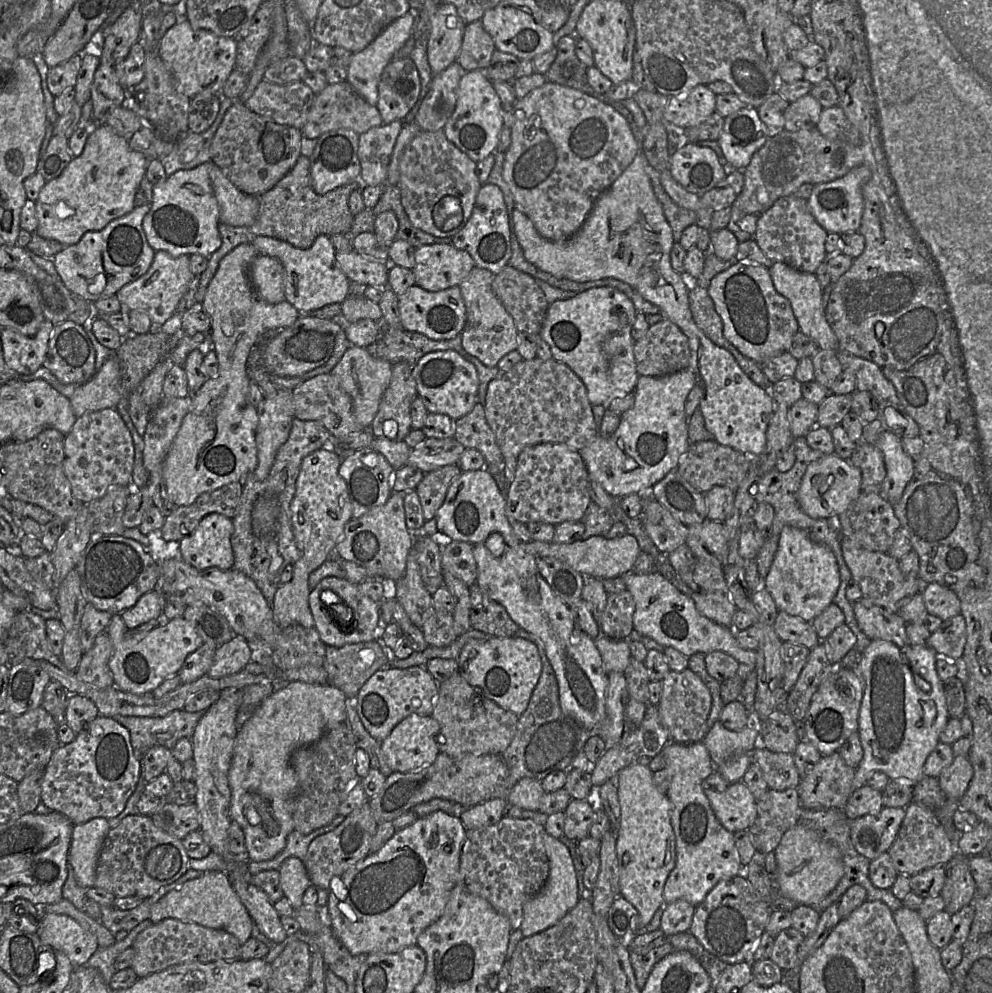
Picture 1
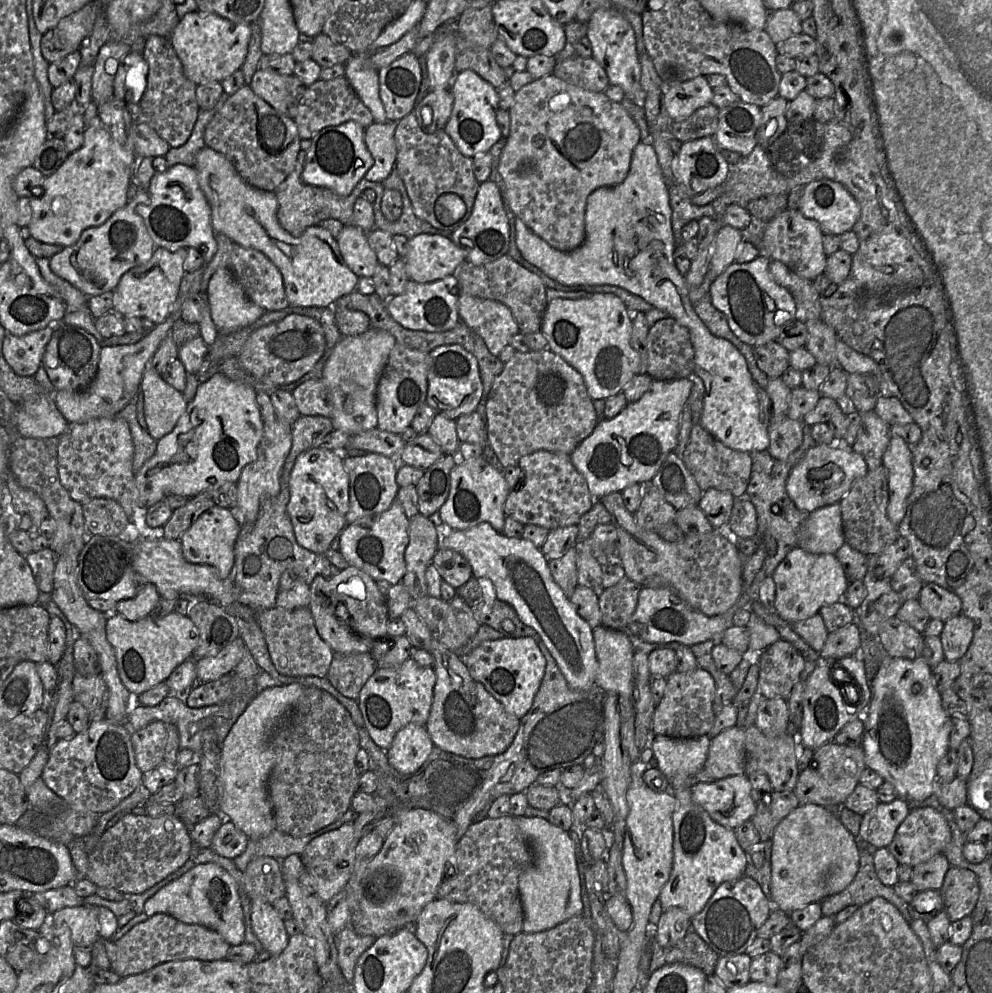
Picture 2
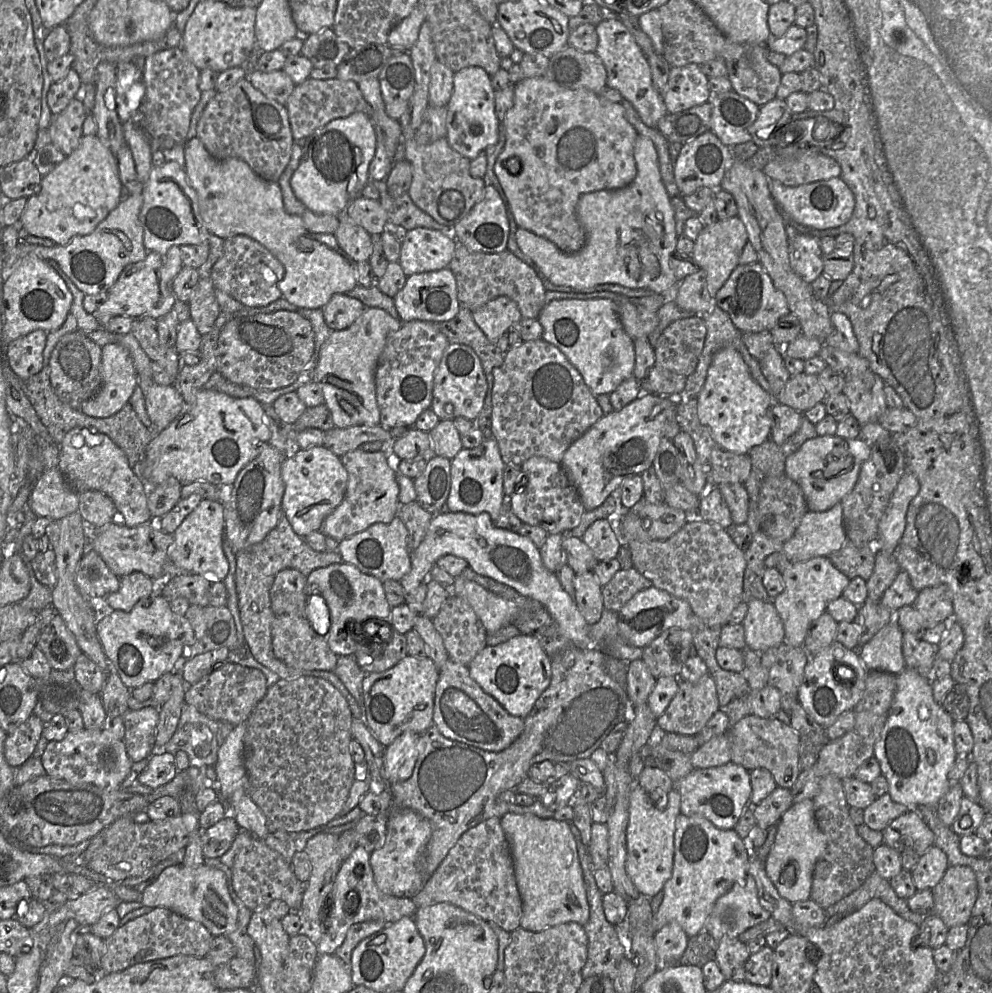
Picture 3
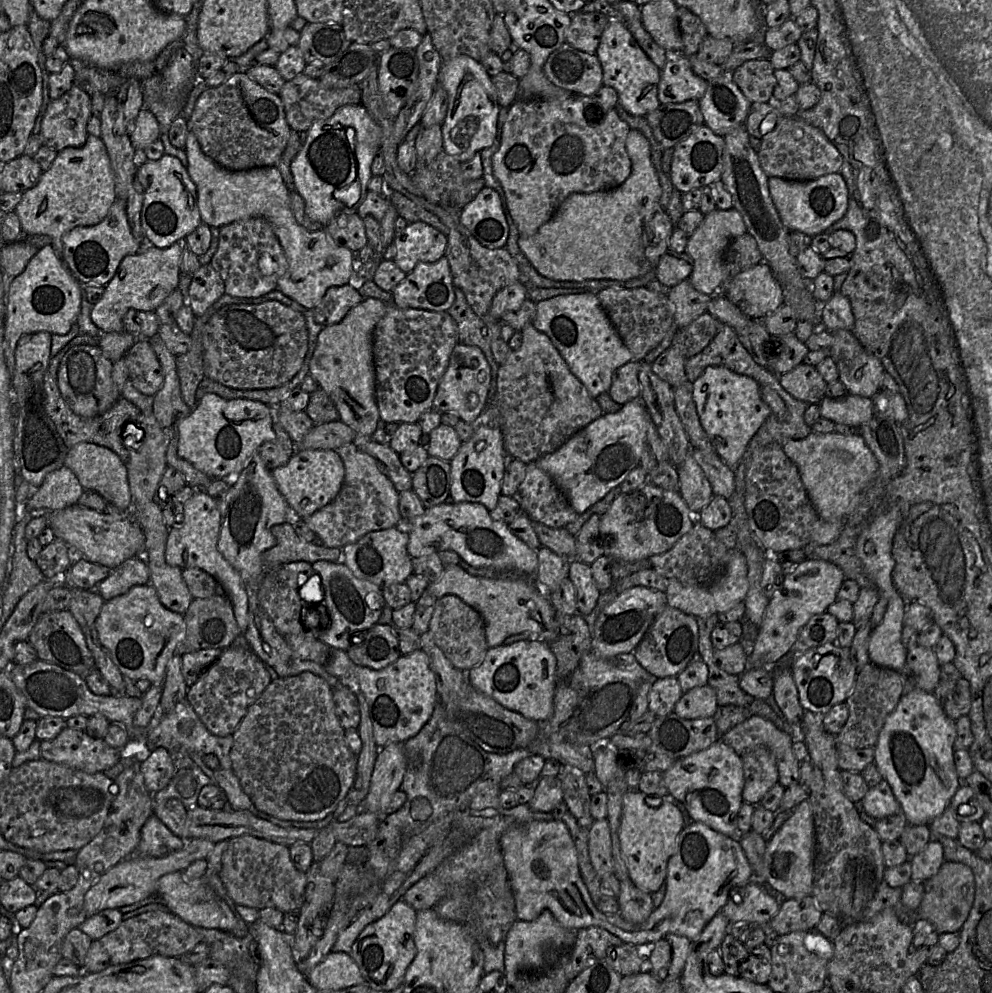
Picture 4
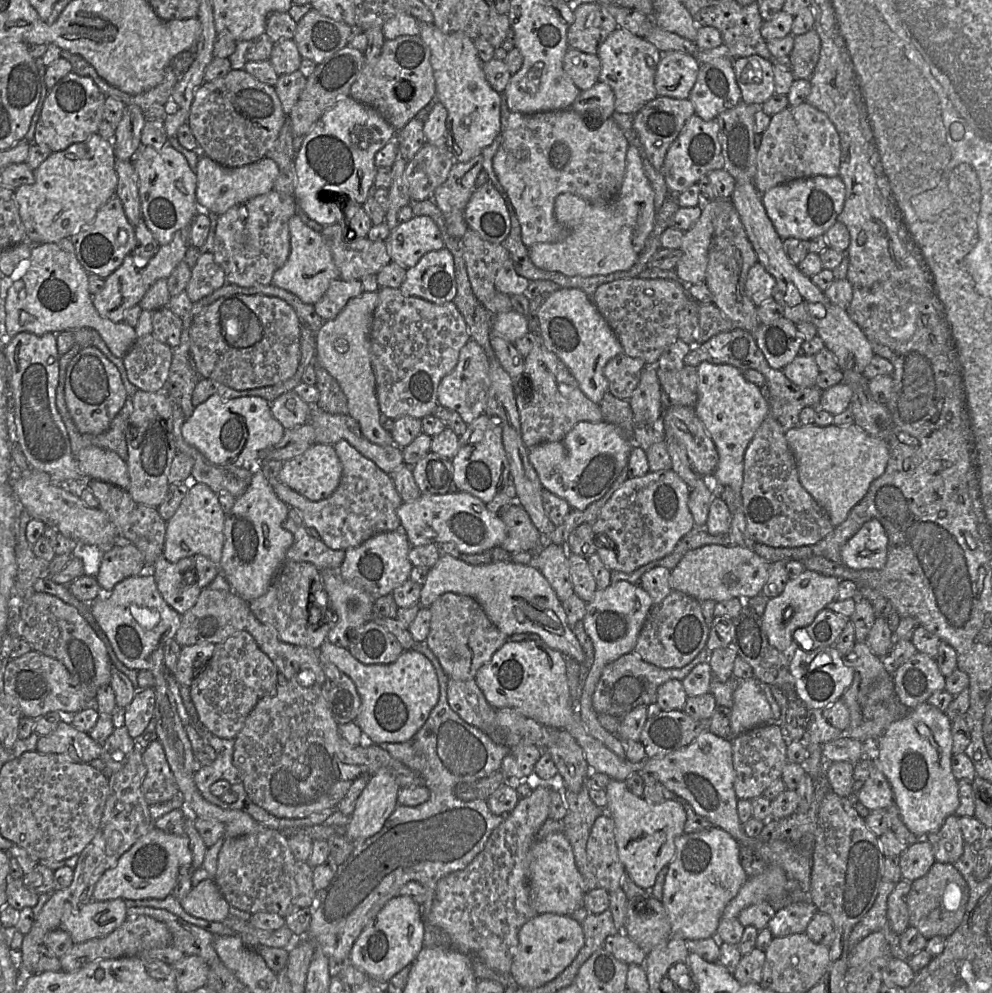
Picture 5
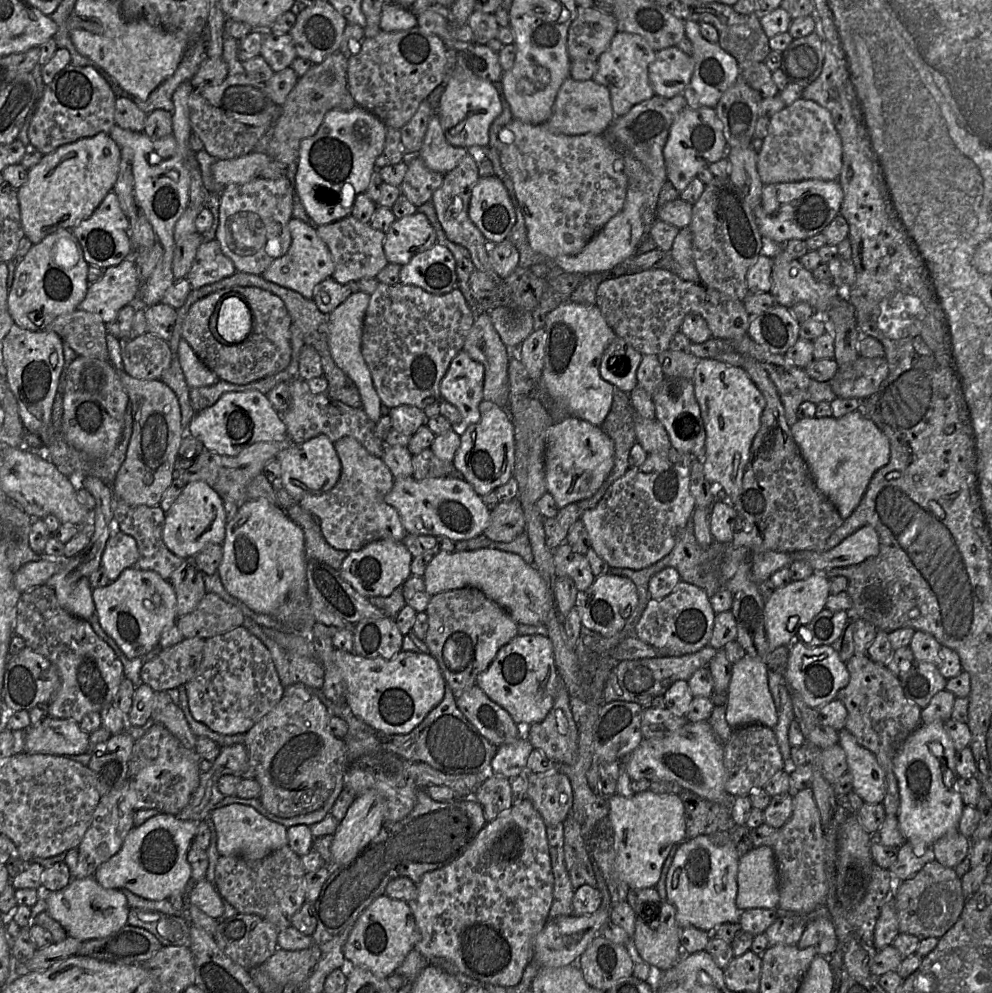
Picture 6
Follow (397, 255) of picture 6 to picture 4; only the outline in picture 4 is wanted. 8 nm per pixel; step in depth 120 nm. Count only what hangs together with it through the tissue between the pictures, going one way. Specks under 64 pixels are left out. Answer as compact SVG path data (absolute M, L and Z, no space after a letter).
M417 221L395 234L393 261L406 274L420 262L433 263L445 255L447 236L433 226Z

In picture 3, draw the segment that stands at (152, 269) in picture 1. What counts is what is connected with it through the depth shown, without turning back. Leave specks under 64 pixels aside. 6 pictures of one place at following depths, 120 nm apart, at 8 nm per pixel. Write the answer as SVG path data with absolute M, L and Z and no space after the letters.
M171 246L165 254L148 251L145 259L127 265L114 285L108 290L109 297L96 312L92 313L101 326L112 317L129 316L155 319L170 312L177 300L173 292L173 281L183 267L180 246Z

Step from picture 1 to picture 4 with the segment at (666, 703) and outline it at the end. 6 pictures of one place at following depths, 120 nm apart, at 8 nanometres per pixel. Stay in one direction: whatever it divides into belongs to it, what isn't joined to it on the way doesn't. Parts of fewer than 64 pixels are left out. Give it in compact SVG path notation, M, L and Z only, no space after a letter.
M705 684L684 692L673 712L686 719L708 718L714 716L718 706L715 690Z

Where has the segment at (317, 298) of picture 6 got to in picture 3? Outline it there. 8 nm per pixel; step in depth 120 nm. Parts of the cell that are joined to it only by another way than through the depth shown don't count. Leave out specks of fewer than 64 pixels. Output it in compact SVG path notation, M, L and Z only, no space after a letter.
M336 293L322 308L322 311L325 323L331 330L343 330L349 327L365 308L360 300Z

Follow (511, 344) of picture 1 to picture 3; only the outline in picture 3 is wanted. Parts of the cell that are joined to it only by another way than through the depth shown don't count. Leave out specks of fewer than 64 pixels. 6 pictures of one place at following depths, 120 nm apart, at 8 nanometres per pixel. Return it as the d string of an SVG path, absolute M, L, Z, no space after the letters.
M499 296L472 311L472 317L490 342L496 343L503 334L508 334L513 324L522 316L515 301Z

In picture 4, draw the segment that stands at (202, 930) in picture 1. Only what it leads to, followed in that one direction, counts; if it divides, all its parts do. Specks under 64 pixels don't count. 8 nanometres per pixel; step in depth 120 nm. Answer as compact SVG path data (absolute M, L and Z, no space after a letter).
M152 911L123 920L113 931L93 940L86 954L83 973L102 971L110 966L152 956L179 957L192 950L201 937L197 929L170 911Z

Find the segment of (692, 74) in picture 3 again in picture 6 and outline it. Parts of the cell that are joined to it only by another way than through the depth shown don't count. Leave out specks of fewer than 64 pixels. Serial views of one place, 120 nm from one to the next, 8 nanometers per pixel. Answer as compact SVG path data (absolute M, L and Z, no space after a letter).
M676 46L657 51L648 68L654 95L672 98L683 94L692 77L694 66L693 58Z

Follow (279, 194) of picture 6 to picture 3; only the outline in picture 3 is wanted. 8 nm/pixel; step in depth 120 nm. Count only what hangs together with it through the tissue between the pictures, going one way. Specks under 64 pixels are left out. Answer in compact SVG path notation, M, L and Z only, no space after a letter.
M235 235L224 241L223 255L214 264L211 280L215 289L220 289L248 307L267 306L282 297L278 283L283 279L285 269L273 254L256 240Z

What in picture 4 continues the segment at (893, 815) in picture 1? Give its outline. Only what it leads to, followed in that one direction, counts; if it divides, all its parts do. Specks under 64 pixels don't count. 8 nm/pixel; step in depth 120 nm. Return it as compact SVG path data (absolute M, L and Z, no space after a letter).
M884 779L875 787L868 789L861 802L864 811L875 819L901 813L892 789Z

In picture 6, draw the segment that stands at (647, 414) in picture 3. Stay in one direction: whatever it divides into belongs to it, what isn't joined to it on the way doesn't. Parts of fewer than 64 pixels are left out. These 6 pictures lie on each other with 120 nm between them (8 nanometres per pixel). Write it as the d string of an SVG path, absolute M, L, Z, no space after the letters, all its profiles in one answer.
M575 416L552 424L546 434L545 480L559 509L593 496L614 466L614 443L601 427Z

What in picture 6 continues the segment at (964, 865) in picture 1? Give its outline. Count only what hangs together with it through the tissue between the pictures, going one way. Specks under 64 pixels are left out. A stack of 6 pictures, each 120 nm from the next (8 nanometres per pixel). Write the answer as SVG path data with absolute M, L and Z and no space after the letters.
M935 860L924 865L912 877L896 881L893 897L898 916L899 933L916 936L919 940L942 937L959 919L966 899L961 878L954 868L948 868Z

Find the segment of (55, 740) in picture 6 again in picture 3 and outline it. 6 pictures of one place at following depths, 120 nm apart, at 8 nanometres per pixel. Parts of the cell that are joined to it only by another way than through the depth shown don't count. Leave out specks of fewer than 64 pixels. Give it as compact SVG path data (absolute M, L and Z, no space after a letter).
M103 729L68 731L61 741L49 741L41 756L46 775L70 784L93 784L100 788L116 789L128 777L132 762L124 740L118 740Z

